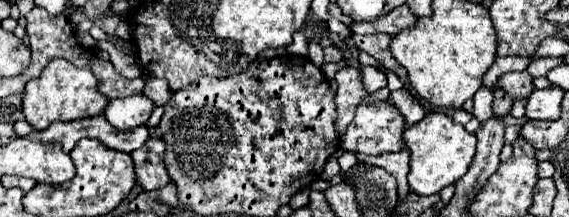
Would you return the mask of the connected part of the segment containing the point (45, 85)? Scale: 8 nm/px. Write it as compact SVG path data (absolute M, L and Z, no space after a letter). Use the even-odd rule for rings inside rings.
M54 59L46 65L40 77L32 79L24 89L24 117L36 129L42 131L54 121L74 121L84 117L102 115L108 107L108 97L98 91L98 77L90 67L76 67L66 59Z

